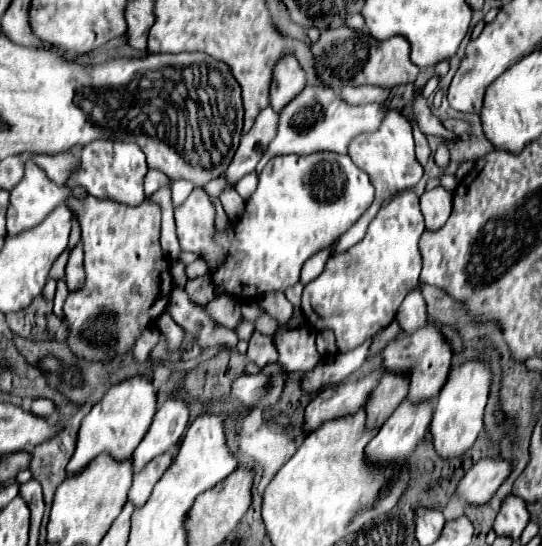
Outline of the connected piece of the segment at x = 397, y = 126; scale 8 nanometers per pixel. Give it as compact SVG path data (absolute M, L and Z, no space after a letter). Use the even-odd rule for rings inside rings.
M391 109L385 115L385 121L381 121L381 129L377 129L377 133L363 133L361 137L355 137L349 143L347 155L353 159L353 163L359 169L363 169L369 175L369 179L371 179L371 183L375 187L375 201L361 215L361 219L345 235L339 237L335 253L343 253L345 249L351 249L357 241L361 241L365 237L367 227L373 221L373 217L377 215L383 201L391 199L393 195L397 195L397 193L401 193L405 189L413 189L417 185L417 181L423 177L423 167L415 159L415 143L413 143L411 125L409 125L409 121L405 121L405 115L401 111L397 111L397 109Z

